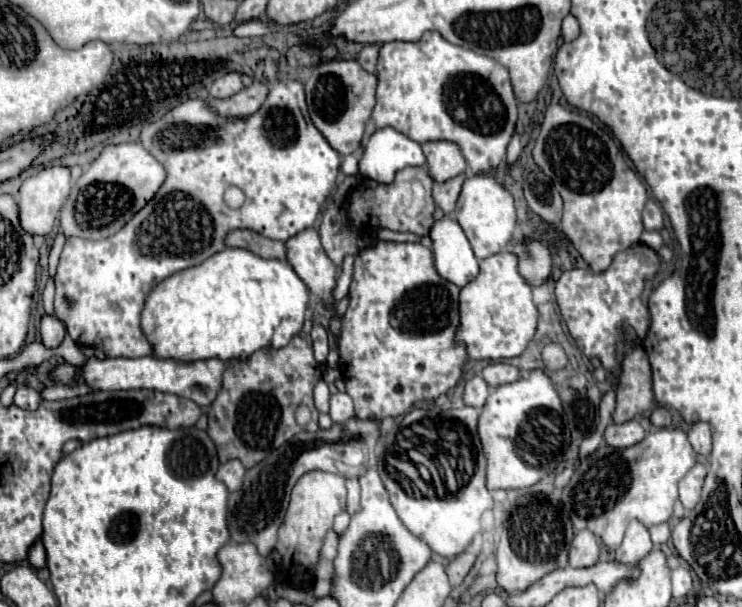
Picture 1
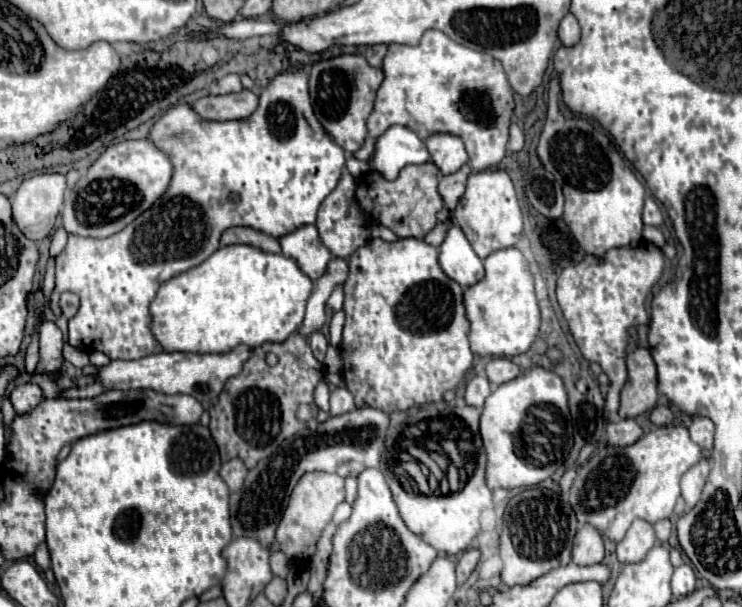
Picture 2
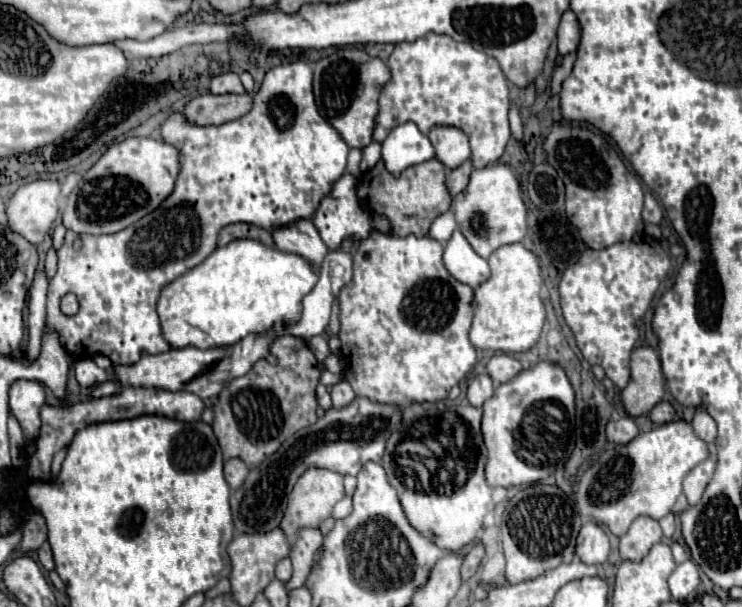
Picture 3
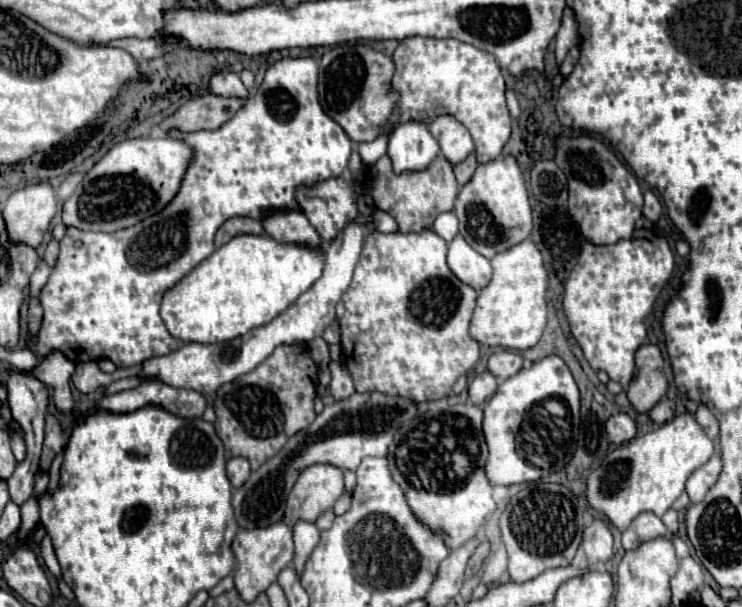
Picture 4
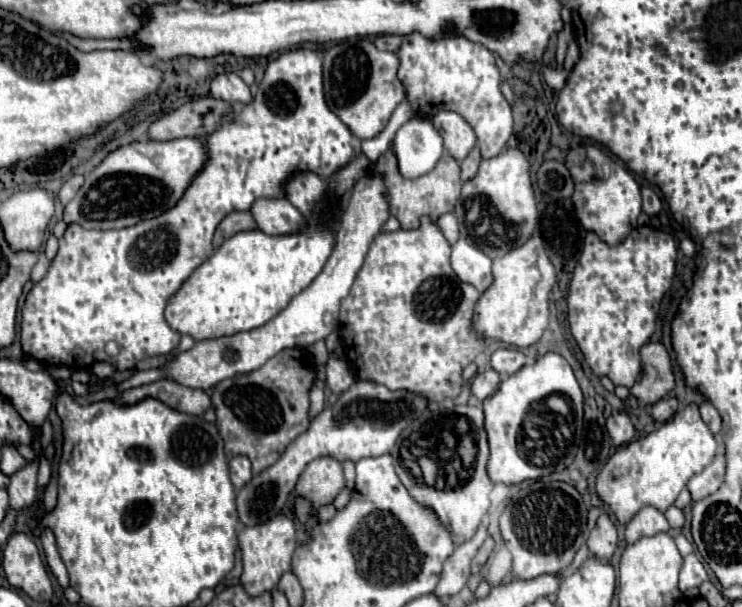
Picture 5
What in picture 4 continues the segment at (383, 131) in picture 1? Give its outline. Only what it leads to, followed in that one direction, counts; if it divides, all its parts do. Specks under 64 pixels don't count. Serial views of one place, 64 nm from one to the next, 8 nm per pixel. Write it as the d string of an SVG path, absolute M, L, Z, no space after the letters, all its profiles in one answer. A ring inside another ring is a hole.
M412 120L400 124L390 134L388 156L396 174L404 170L424 170L438 156L438 144L426 124Z

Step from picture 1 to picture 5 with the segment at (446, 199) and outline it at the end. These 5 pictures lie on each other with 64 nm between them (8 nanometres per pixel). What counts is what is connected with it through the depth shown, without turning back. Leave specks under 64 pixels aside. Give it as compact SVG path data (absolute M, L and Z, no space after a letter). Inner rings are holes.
M474 148L474 150L460 162L460 178L462 178L462 182L470 180L470 178L478 172L480 160L482 160L482 158L480 158L480 150Z

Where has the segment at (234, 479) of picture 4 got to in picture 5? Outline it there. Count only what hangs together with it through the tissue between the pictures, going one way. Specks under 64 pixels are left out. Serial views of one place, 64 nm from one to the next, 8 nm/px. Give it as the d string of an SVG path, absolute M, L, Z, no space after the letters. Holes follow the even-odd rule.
M234 456L230 460L230 480L236 490L240 490L252 478L250 460L246 456Z

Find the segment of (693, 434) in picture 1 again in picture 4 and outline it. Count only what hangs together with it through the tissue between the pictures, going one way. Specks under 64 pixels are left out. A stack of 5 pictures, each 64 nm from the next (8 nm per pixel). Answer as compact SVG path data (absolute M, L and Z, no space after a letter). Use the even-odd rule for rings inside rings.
M698 406L698 410L696 410L696 422L704 428L704 432L706 432L706 436L710 438L710 440L714 440L714 438L718 438L718 420L712 416L712 412L706 408L706 406Z

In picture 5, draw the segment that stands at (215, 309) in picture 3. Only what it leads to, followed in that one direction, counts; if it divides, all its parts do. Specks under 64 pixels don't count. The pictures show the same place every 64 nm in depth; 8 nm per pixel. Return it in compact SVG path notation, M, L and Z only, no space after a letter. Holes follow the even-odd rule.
M310 220L308 228L292 236L268 236L260 230L238 232L236 236L228 238L204 264L200 264L180 286L180 290L170 296L164 310L166 322L172 330L188 334L194 340L216 340L222 336L234 336L238 332L258 328L272 320L278 312L282 312L296 294L310 286L310 282L322 272L332 246L334 232L328 232L324 224L312 224Z

